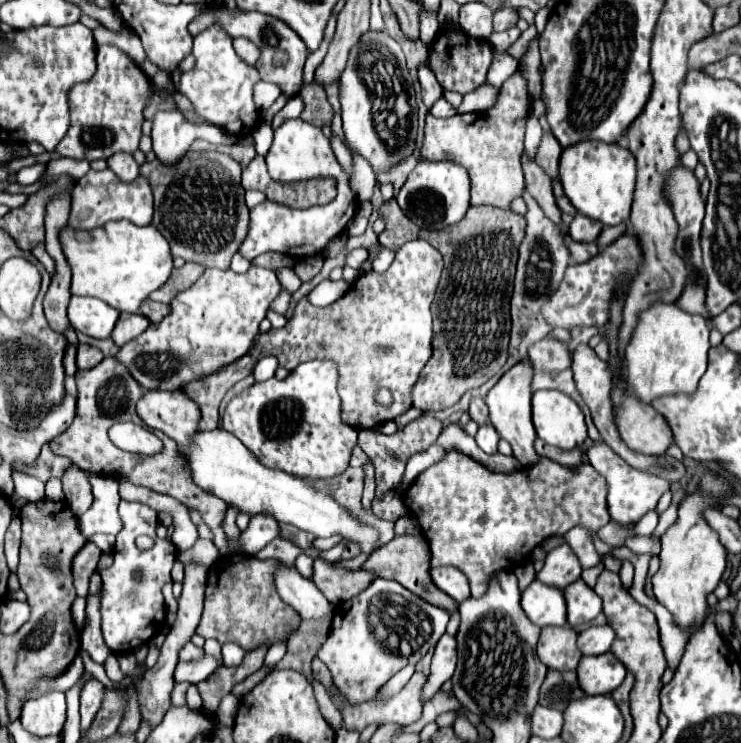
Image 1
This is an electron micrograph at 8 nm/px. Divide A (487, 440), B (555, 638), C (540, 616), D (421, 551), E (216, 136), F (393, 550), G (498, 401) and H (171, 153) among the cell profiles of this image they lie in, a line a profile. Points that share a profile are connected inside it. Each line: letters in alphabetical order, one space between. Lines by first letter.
A
B
C
D F
E H
G

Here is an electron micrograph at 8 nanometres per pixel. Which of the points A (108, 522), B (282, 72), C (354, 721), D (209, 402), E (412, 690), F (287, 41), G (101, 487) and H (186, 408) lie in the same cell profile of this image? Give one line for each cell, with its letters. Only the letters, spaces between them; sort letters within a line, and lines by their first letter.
A G
B F
C E
D
H

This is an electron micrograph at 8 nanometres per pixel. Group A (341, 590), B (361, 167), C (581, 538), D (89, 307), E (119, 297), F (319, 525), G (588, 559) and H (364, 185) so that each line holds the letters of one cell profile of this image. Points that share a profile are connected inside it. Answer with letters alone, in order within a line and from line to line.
A
B H
C G
D
E
F

